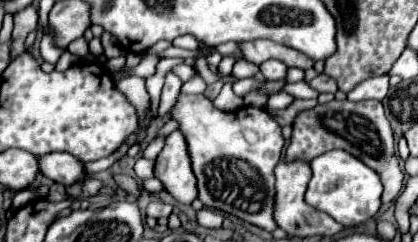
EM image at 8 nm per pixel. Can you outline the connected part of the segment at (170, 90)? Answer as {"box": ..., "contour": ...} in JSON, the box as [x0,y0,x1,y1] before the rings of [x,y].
{"box":[154,73,182,119],"contour":[[[168,73],[166,75],[166,81],[164,81],[164,87],[162,87],[160,105],[158,105],[158,111],[156,111],[156,117],[154,119],[160,119],[160,117],[168,115],[168,111],[172,109],[176,97],[180,95],[180,87],[182,87],[182,81],[174,73]]]}

